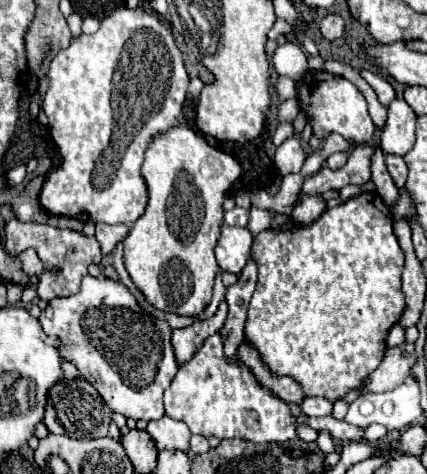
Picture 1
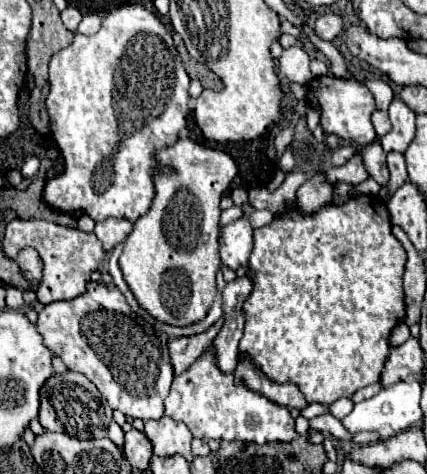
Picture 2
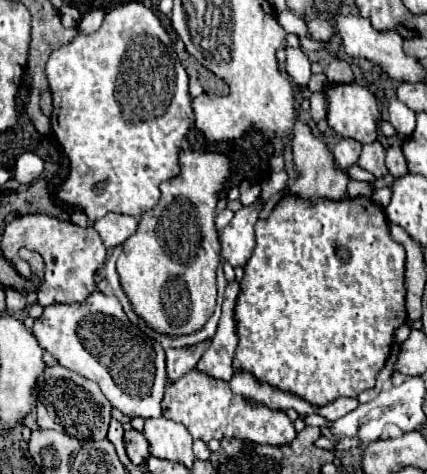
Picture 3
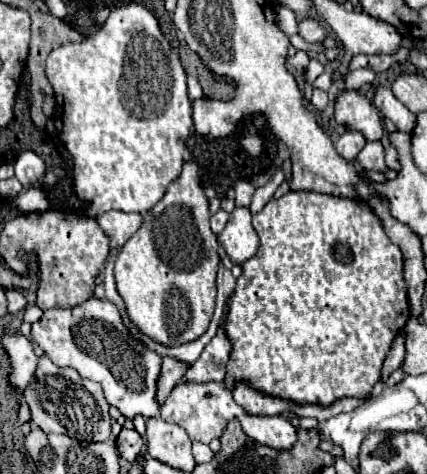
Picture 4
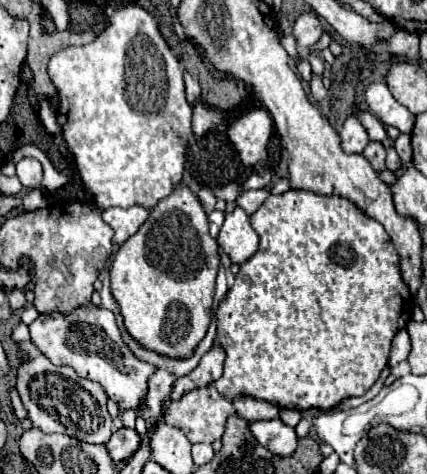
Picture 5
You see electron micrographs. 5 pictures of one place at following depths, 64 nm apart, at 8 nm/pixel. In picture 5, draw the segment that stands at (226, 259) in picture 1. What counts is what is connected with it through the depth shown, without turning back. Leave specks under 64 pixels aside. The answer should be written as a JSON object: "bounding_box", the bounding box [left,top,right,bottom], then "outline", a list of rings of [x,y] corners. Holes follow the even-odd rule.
{"bounding_box":[218,208,258,264],"outline":[[[234,208],[226,214],[226,220],[218,234],[218,246],[230,256],[234,264],[244,264],[258,250],[258,234],[250,226],[250,216],[242,208]]]}

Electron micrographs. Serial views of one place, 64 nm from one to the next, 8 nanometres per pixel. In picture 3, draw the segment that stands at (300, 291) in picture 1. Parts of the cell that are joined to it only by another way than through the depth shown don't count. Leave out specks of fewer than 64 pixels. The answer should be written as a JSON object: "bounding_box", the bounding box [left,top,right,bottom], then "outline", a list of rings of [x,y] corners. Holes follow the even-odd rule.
{"bounding_box":[232,194,406,406],"outline":[[[286,194],[270,212],[268,218],[258,218],[256,222],[256,250],[244,266],[244,278],[240,280],[240,296],[236,300],[236,334],[238,348],[232,360],[234,372],[250,372],[258,382],[272,388],[296,394],[314,406],[326,406],[340,396],[358,398],[360,392],[374,388],[376,376],[382,370],[386,356],[394,342],[394,332],[406,322],[404,308],[404,248],[394,242],[388,234],[388,218],[380,206],[372,204],[368,198],[346,198],[346,200],[320,200],[320,198],[300,198],[296,194]]]}

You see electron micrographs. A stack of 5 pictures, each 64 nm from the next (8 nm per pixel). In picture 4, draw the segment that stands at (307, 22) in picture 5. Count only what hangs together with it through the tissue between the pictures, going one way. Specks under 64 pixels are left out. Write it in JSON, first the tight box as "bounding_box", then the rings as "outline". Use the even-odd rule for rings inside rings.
{"bounding_box":[298,18,326,42],"outline":[[[304,18],[298,22],[298,34],[302,36],[302,40],[306,42],[320,42],[326,38],[324,28],[314,20],[314,18]]]}

